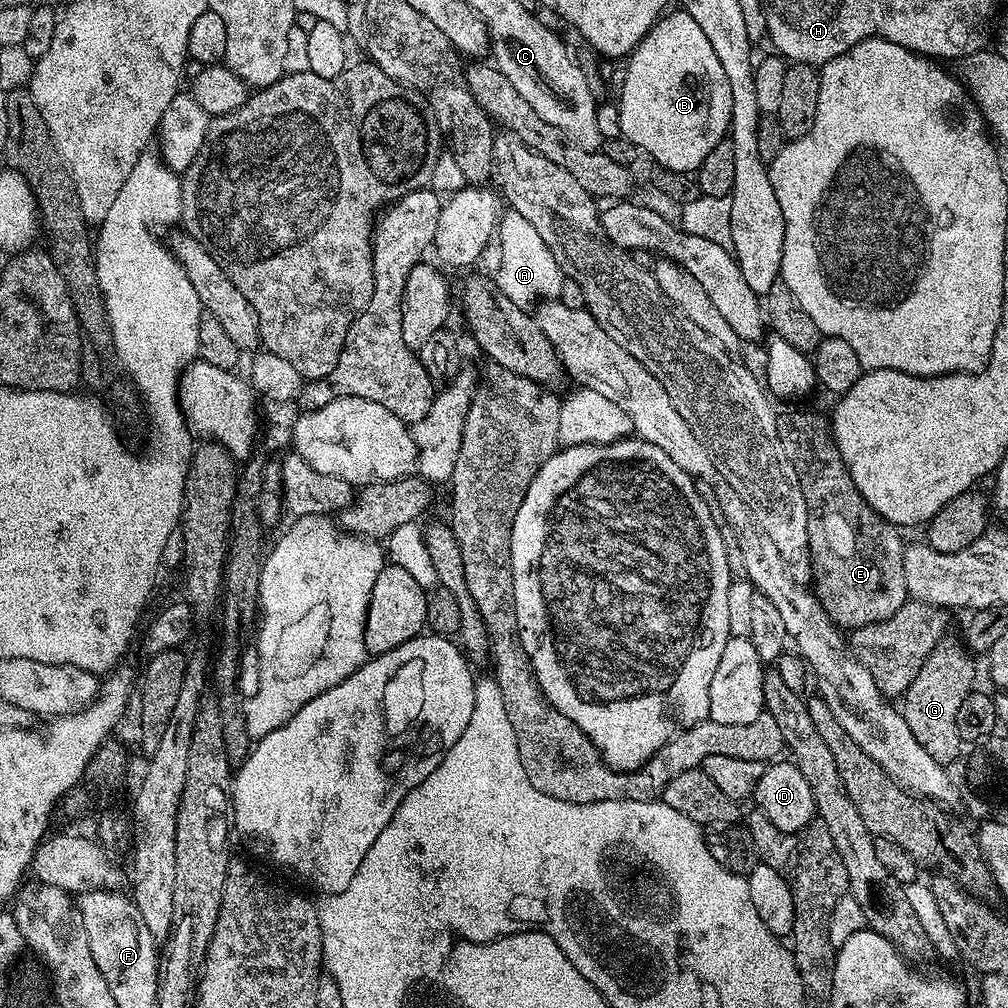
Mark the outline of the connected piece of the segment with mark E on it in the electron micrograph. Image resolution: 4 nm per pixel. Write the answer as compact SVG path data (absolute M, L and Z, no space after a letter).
M781 411L777 415L776 425L782 450L786 450L786 458L790 458L790 466L794 466L798 474L802 498L806 498L806 526L812 555L814 591L820 599L820 605L841 630L870 626L890 618L910 598L904 565L906 540L900 537L901 529L875 512L866 498L862 498L858 486L854 486L854 478L850 478L850 470L846 470L846 462L842 462L842 454L838 454L827 415Z

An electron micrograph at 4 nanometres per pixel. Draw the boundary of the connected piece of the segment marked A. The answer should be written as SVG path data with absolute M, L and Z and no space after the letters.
M511 210L505 211L498 225L498 244L500 240L500 273L495 273L494 279L506 294L511 296L532 296L536 302L543 301L542 292L554 292L559 297L562 282L566 279L561 272L558 262L554 262L554 254L550 254L550 246L542 242L538 230L522 218L522 214Z

